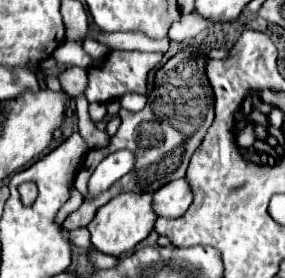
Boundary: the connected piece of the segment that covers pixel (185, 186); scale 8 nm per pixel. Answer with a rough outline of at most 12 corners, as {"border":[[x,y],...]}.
{"border":[[175,179],[153,193],[161,217],[181,217],[191,205],[191,185]]}

